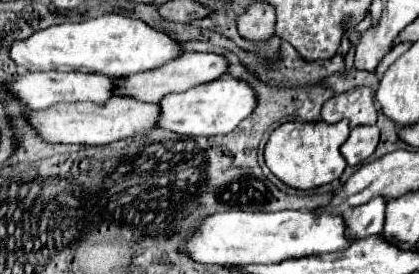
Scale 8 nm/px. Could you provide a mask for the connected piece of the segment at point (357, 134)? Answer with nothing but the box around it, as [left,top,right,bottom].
[340,125,380,167]

